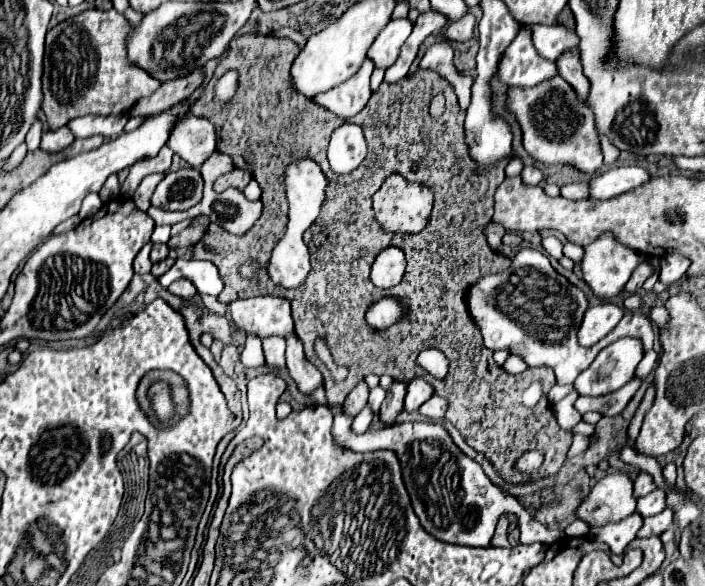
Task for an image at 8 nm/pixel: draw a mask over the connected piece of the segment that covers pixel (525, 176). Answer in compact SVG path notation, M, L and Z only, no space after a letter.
M524 166L524 170L522 170L522 182L526 184L526 186L536 186L536 184L540 184L540 180L544 178L542 176L542 172L536 168L536 166Z

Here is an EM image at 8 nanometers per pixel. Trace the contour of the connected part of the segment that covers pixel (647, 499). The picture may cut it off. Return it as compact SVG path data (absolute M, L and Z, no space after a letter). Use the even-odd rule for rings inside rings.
M656 488L654 492L638 498L638 506L636 506L636 512L646 518L646 516L654 516L654 514L660 514L662 510L666 508L666 494Z

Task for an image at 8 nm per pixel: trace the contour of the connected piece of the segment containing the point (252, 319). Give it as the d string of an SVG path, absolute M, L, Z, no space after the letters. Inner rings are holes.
M254 296L246 300L236 300L228 308L238 332L254 334L260 340L270 336L288 338L294 334L294 322L286 298Z

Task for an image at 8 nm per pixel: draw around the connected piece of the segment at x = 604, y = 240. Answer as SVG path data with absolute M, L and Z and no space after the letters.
M606 232L604 236L600 236L598 240L594 240L592 244L588 244L584 248L584 258L580 260L580 268L582 268L582 276L584 280L590 284L590 288L594 290L596 296L600 298L612 298L616 294L622 292L624 284L628 282L632 270L642 262L642 254L638 254L636 250L630 250L626 244L620 244L612 232Z

